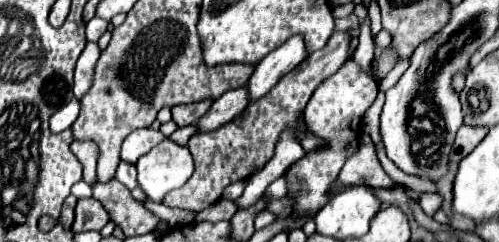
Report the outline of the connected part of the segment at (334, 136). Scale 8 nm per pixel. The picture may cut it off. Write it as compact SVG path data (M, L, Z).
M348 59L334 75L330 75L322 85L316 87L312 93L308 105L306 105L306 125L308 129L322 139L330 141L328 149L318 149L308 153L304 159L294 163L286 171L286 185L288 185L288 197L296 199L296 213L314 213L322 209L322 205L332 199L328 195L328 189L332 187L334 179L338 177L338 171L342 169L346 157L356 149L358 137L362 135L362 117L366 109L372 105L376 99L378 85L368 73L352 59Z

